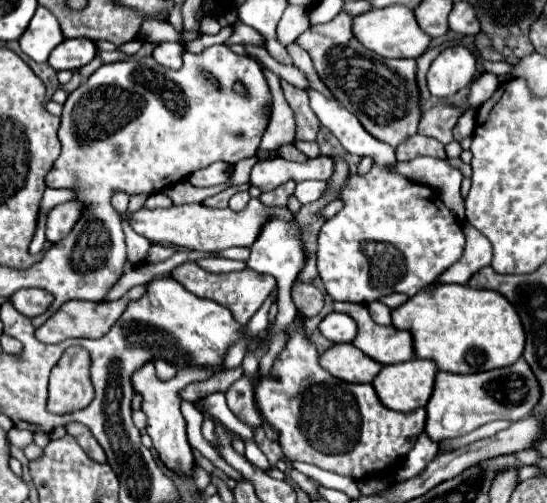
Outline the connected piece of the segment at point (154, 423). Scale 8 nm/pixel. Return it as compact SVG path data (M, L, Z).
M147 362L143 364L139 370L133 372L131 376L131 382L133 382L133 390L137 394L141 394L143 402L141 402L141 410L145 412L147 416L147 434L151 436L153 440L153 448L159 452L159 458L165 462L165 466L169 466L171 470L175 470L177 474L183 474L183 476L191 476L191 468L193 468L193 452L191 452L191 446L187 442L187 432L185 432L185 418L179 410L179 404L181 404L181 390L195 382L195 380L209 380L213 376L213 372L209 368L181 368L175 378L171 380L159 380L157 372L155 372L155 362Z

